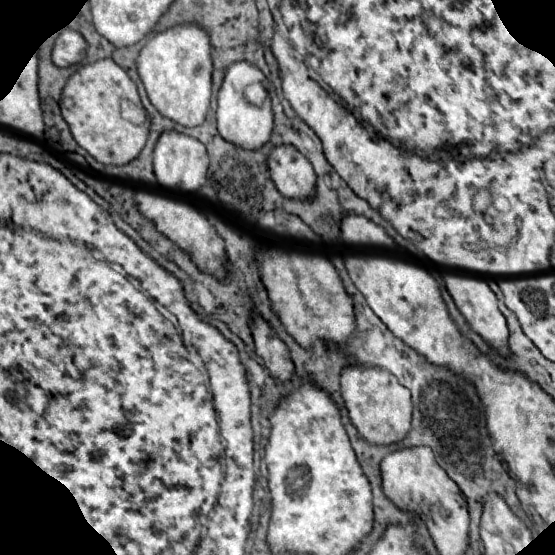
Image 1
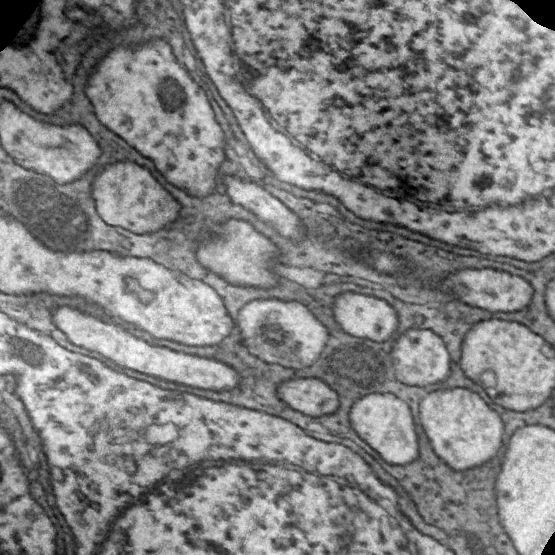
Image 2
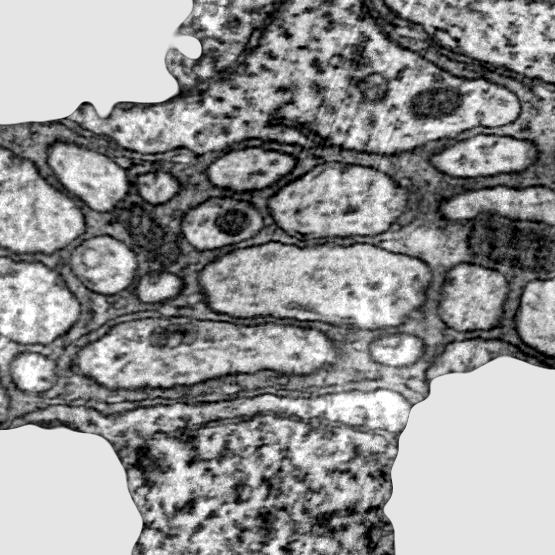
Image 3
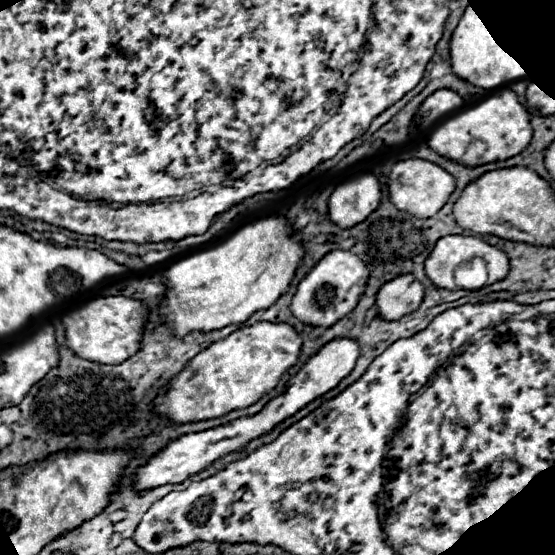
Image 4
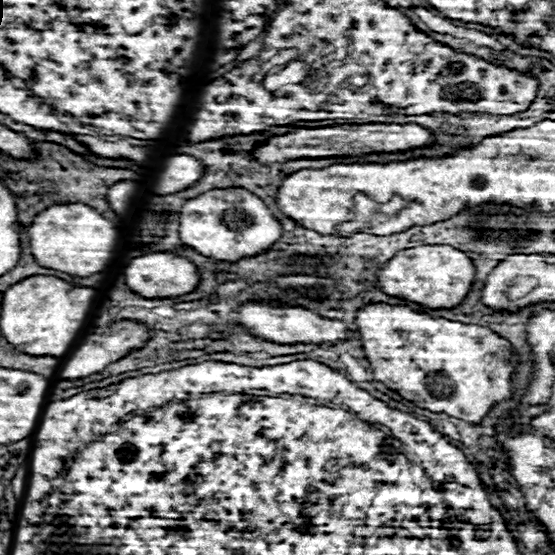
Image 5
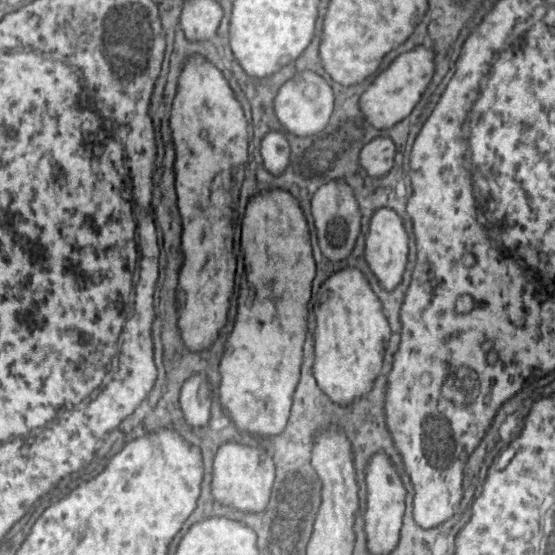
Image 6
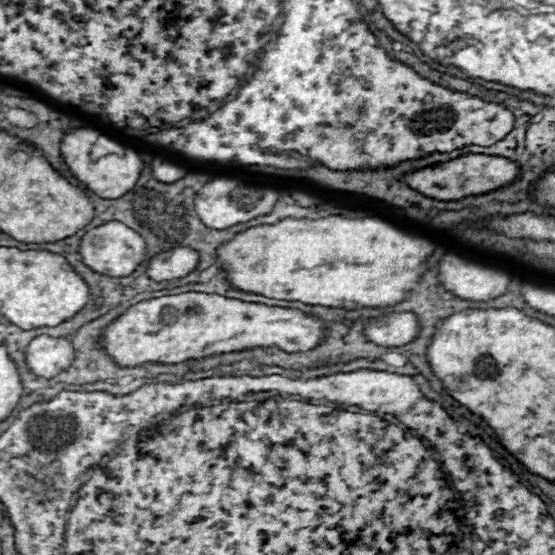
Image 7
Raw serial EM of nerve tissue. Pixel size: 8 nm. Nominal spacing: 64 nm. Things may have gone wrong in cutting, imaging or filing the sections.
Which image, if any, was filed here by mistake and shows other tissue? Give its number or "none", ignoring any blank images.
none

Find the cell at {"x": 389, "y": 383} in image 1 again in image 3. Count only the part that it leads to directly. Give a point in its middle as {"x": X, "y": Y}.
{"x": 472, "y": 298}

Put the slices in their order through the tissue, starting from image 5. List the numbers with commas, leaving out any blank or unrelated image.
5, 2, 1, 4, 7, 3, 6

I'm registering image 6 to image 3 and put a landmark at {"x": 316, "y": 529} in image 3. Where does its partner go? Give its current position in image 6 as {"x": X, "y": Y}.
{"x": 24, "y": 300}

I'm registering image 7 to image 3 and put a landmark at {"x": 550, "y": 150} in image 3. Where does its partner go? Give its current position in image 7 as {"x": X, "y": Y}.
{"x": 543, "y": 169}

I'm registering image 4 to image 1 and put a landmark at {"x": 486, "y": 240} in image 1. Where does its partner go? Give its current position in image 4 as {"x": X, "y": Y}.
{"x": 295, "y": 486}

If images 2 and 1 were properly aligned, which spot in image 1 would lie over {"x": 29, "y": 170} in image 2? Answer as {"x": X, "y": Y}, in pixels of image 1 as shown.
{"x": 454, "y": 476}

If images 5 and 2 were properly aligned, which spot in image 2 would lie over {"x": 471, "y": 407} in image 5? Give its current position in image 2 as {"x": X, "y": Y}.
{"x": 159, "y": 68}

